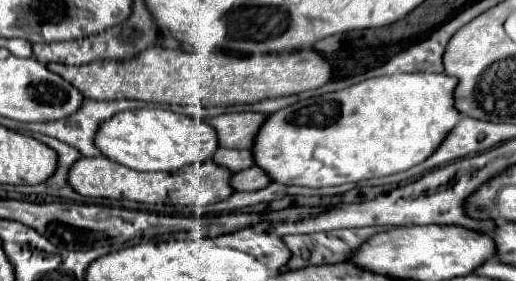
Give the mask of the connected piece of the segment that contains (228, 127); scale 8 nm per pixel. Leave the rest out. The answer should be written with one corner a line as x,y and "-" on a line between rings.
231,112
209,120
217,130
219,146
223,148
253,148
255,136
265,122
267,114
261,112

